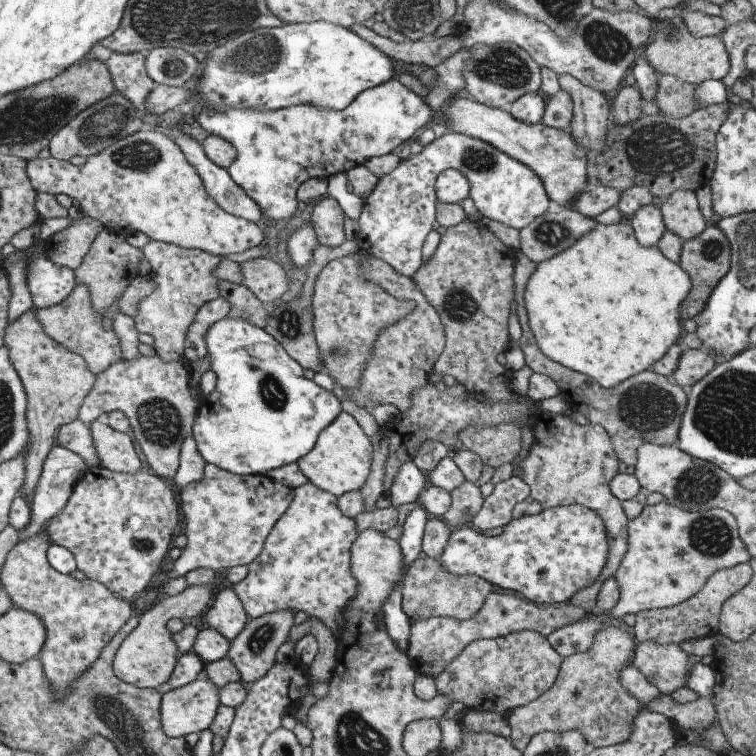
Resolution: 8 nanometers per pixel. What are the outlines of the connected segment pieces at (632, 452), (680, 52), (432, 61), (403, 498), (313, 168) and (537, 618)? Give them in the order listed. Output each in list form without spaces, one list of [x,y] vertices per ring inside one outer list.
[[[519,249],[514,255],[513,300],[517,304],[516,315],[522,331],[518,345],[519,350],[523,352],[525,365],[533,373],[552,377],[555,386],[557,386],[558,395],[570,405],[570,410],[581,412],[589,422],[603,426],[611,438],[611,445],[617,459],[621,460],[623,464],[635,465],[636,449],[643,442],[649,442],[653,445],[673,445],[677,440],[680,418],[686,406],[687,394],[683,392],[683,389],[669,377],[656,374],[650,368],[619,382],[612,388],[605,389],[589,376],[574,372],[557,362],[553,362],[553,360],[549,360],[536,346],[535,338],[527,323],[525,306],[523,306],[523,290],[525,290],[525,284],[527,284],[529,276],[533,274],[536,265],[525,254],[521,254]]]
[[[681,16],[654,20],[651,36],[643,46],[642,53],[647,64],[658,73],[677,76],[688,85],[699,84],[703,80],[721,81],[729,71],[729,60],[725,46],[718,36],[693,37],[685,29]]]
[[[359,22],[351,24],[348,29],[367,42],[371,42],[393,61],[401,62],[401,64],[425,64],[428,68],[435,68],[461,48],[461,42],[451,35],[443,36],[443,38],[428,36],[417,41],[406,39],[402,42],[392,42],[389,38],[376,36]]]
[[[405,462],[399,466],[393,482],[389,487],[391,507],[412,503],[417,500],[417,494],[427,485],[427,476],[421,473],[412,462]]]
[[[389,78],[389,82],[373,86],[367,90],[363,90],[361,94],[353,100],[346,108],[342,110],[329,110],[329,108],[317,108],[311,104],[295,104],[294,106],[287,106],[286,108],[277,108],[277,110],[251,110],[251,108],[227,108],[225,112],[215,112],[211,108],[203,107],[196,110],[197,121],[201,129],[210,134],[215,134],[219,138],[223,138],[225,142],[229,142],[229,146],[233,146],[235,150],[235,160],[227,166],[227,174],[229,178],[259,206],[259,212],[264,220],[272,220],[276,222],[287,222],[293,214],[298,210],[299,200],[295,198],[297,188],[307,180],[307,178],[329,178],[337,173],[344,173],[357,167],[358,165],[365,164],[370,158],[383,156],[395,151],[396,146],[400,148],[403,144],[408,143],[414,132],[423,130],[428,127],[431,122],[434,122],[434,110],[430,109],[425,103],[423,98],[415,94],[410,89],[402,86],[395,78]]]
[[[512,591],[505,593],[508,594],[489,592],[485,596],[483,606],[469,620],[453,620],[453,618],[435,616],[411,621],[405,652],[415,673],[432,677],[437,676],[472,641],[497,638],[522,630],[533,631],[546,637],[554,630],[567,626],[567,624],[573,624],[573,622],[579,622],[588,613],[596,612],[594,610],[588,612],[573,606],[569,601],[561,602],[561,604],[545,605],[525,600],[525,598]]]

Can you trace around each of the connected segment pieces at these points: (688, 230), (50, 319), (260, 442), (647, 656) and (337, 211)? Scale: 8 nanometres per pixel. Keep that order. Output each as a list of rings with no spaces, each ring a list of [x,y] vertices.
[[[677,190],[659,206],[663,226],[682,241],[698,236],[708,221],[699,211],[696,194],[691,190]]]
[[[75,286],[69,292],[69,296],[63,298],[55,306],[37,308],[35,318],[41,324],[45,336],[57,342],[57,346],[61,346],[63,350],[81,356],[81,360],[85,362],[87,370],[93,376],[100,374],[103,370],[109,368],[113,362],[122,358],[122,352],[119,350],[119,340],[117,340],[115,332],[111,328],[109,330],[103,328],[103,311],[95,312],[89,304],[87,286]]]
[[[226,316],[217,320],[203,334],[203,342],[209,368],[215,374],[215,388],[198,401],[197,415],[191,426],[191,436],[203,464],[213,464],[237,476],[264,475],[305,456],[313,448],[319,432],[342,411],[334,394],[306,380],[301,366],[285,353],[273,336],[243,318]]]
[[[635,643],[629,664],[659,693],[673,693],[686,684],[688,656],[677,644]]]
[[[323,197],[314,205],[311,226],[319,246],[335,248],[345,241],[343,234],[344,214],[332,197]]]

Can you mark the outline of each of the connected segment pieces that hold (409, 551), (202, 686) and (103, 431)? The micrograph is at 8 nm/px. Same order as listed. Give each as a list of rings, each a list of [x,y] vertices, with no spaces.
[[[419,505],[409,510],[403,524],[401,524],[401,537],[398,544],[401,556],[403,556],[403,562],[405,562],[405,568],[408,568],[415,558],[418,558],[417,555],[421,551],[423,529],[428,517],[428,513]]]
[[[196,679],[190,684],[165,692],[159,704],[160,726],[165,736],[178,738],[207,729],[220,706],[217,689],[210,681]]]
[[[102,418],[93,420],[88,428],[102,467],[119,474],[135,474],[142,469],[127,434],[112,430]]]

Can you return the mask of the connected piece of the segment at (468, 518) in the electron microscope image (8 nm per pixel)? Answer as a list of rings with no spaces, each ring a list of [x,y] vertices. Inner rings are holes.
[[[465,481],[457,488],[453,488],[449,496],[451,496],[451,506],[441,519],[450,529],[470,526],[473,516],[477,514],[484,500],[478,486]]]

